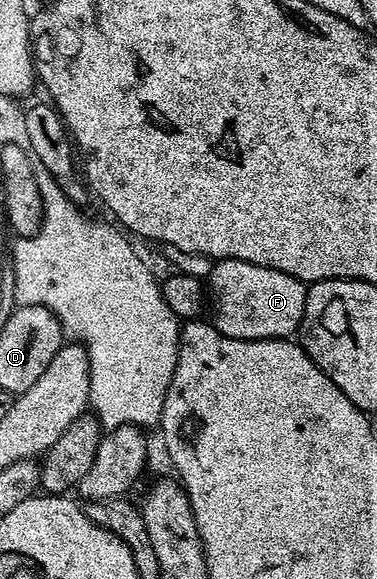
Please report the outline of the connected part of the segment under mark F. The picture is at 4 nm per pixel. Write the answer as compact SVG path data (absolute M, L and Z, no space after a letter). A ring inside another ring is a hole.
M221 260L212 263L211 274L209 277L209 308L215 311L215 317L213 317L213 323L215 329L221 334L226 336L232 336L238 340L278 340L280 338L287 338L292 335L291 331L298 329L303 322L303 311L305 310L305 298L307 297L308 285L304 281L293 278L289 274L285 274L281 270L273 270L272 268L266 268L260 264L254 264L253 262L245 262L244 260Z

